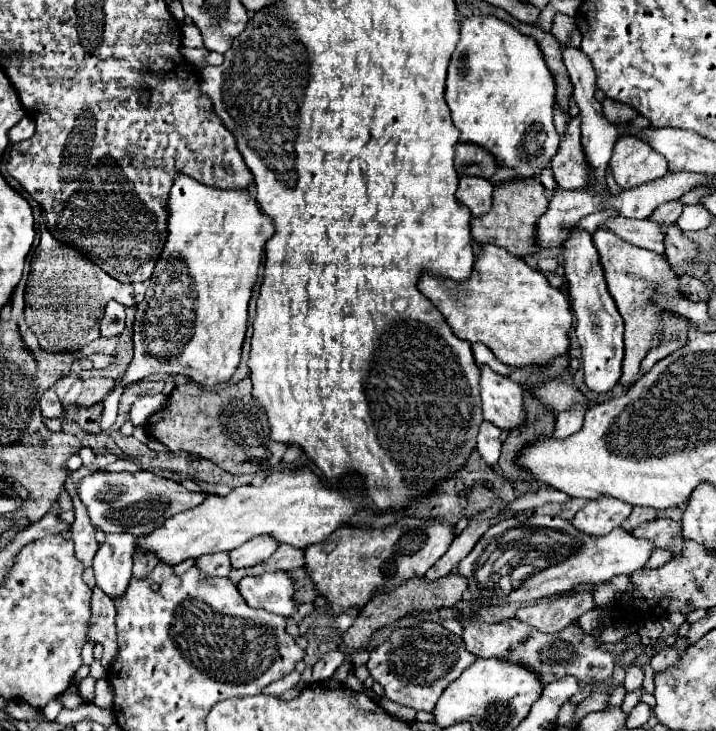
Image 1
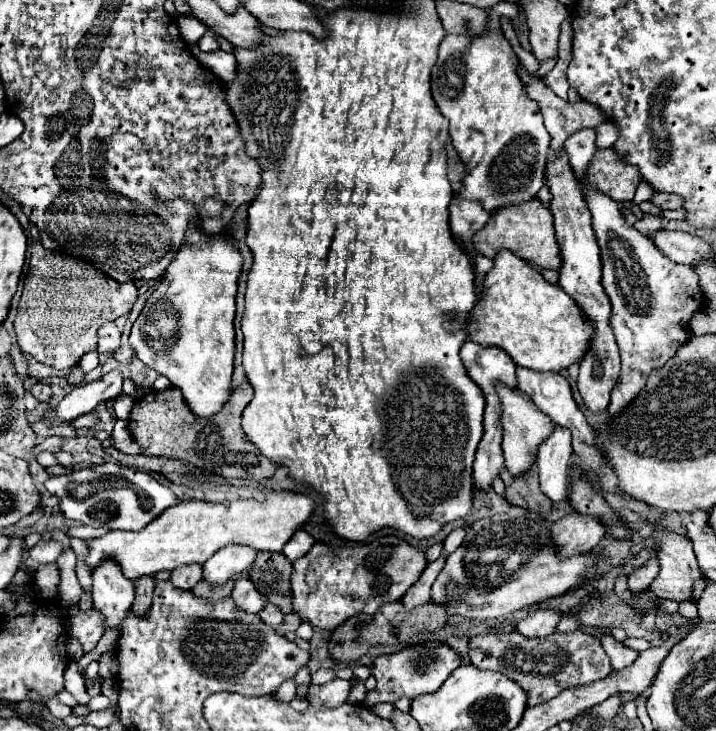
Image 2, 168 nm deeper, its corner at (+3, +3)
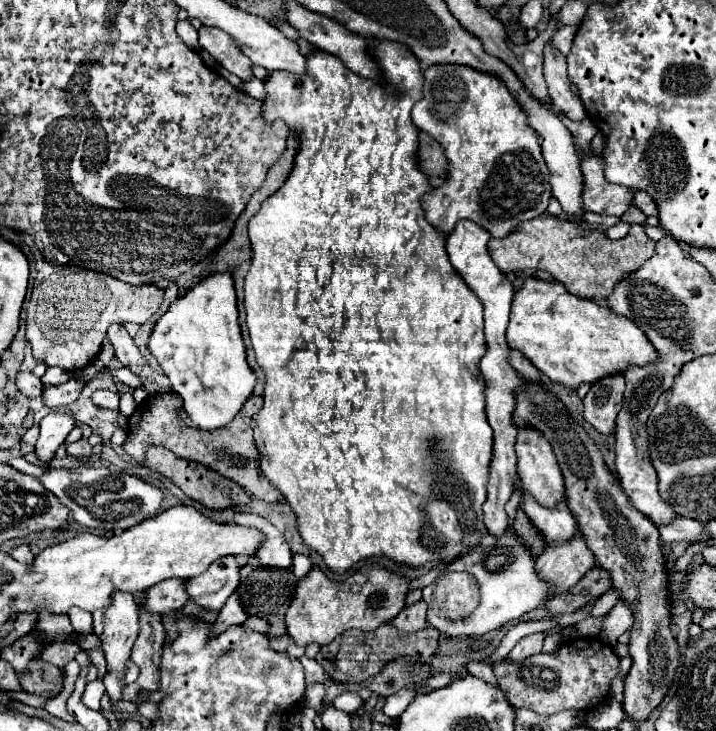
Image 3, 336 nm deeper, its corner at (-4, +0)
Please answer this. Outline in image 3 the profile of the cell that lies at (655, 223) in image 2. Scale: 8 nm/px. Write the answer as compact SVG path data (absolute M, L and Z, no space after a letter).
M547 215L525 221L505 239L491 239L487 247L503 273L543 269L549 271L555 281L565 283L569 293L583 299L607 299L621 279L637 271L655 253L655 241L645 235L643 225L631 225L627 237L611 241L599 229L589 229Z

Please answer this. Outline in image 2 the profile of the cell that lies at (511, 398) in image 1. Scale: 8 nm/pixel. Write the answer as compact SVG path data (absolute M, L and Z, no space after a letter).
M496 382L496 392L498 392L498 398L500 398L500 408L502 408L500 422L502 422L502 432L504 432L502 450L504 450L504 458L506 458L506 468L510 470L512 476L518 476L518 474L524 474L530 468L540 442L548 434L552 434L554 424L552 424L552 420L548 416L544 416L534 406L530 396L524 394L522 390L510 388L504 382Z

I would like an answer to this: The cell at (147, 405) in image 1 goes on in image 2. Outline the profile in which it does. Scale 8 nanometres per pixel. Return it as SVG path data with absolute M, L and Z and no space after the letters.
M126 394L118 396L118 398L116 398L116 404L114 404L114 414L116 414L116 418L128 420L132 406L134 406L134 400L132 400L130 396L126 396Z

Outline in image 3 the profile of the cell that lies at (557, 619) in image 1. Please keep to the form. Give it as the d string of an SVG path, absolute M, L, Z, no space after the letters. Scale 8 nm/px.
M533 633L533 635L529 635L529 637L523 637L523 639L509 651L507 661L521 663L521 661L525 661L525 659L531 657L531 655L541 653L543 639L545 639L545 633Z

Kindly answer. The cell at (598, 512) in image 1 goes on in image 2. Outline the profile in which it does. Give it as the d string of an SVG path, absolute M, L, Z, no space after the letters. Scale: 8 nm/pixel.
M570 512L550 526L550 534L562 556L590 552L604 536L606 526L598 516Z

